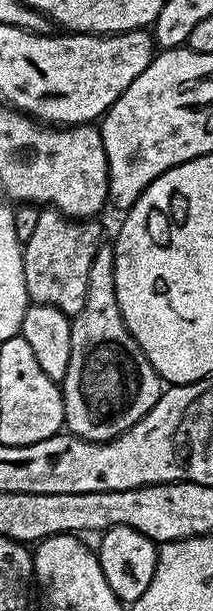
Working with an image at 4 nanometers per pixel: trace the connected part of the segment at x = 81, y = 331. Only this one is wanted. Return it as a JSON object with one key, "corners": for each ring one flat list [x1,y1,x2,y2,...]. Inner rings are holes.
{"corners":[[100,245,97,256,93,256,93,264,89,268,89,292,85,296,85,308,74,315,71,324,71,355,67,375,61,383,63,391,63,421,70,433,90,442,108,442,121,436,137,420,141,420,157,404,161,393,161,379,158,372,149,364,145,352,133,340,125,320,121,316,121,308,117,304,115,291,115,251,110,245]]}

